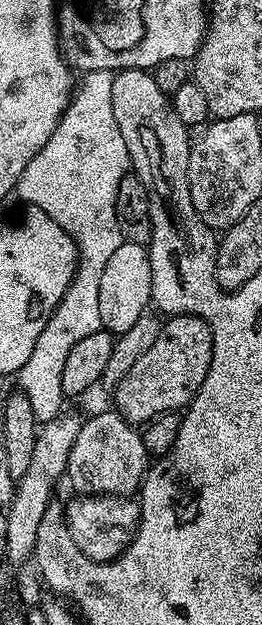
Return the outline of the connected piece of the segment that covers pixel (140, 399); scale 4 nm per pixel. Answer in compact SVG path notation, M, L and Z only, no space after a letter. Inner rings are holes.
M171 316L157 334L157 342L133 362L133 367L127 371L125 378L121 378L119 387L113 392L113 408L128 424L132 426L146 426L159 416L167 412L179 412L186 409L191 399L201 390L201 382L205 382L205 374L213 358L213 334L211 325L199 316Z

